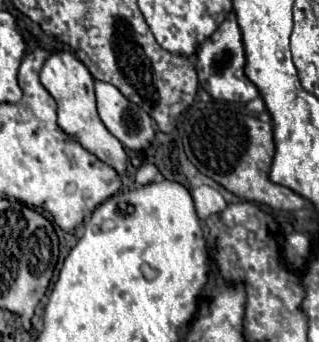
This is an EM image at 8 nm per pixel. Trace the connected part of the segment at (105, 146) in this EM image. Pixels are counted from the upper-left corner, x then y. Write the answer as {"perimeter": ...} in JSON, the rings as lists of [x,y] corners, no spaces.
{"perimeter":[[[67,48],[53,50],[47,56],[47,60],[41,68],[41,84],[47,88],[47,92],[57,102],[57,116],[59,116],[57,122],[59,122],[59,126],[69,136],[77,138],[85,150],[89,150],[99,160],[103,160],[105,164],[113,166],[119,174],[123,174],[127,170],[127,156],[125,156],[125,150],[123,150],[121,142],[105,128],[105,124],[101,124],[101,118],[97,114],[97,106],[95,106],[93,76],[87,70],[87,66]]]}

